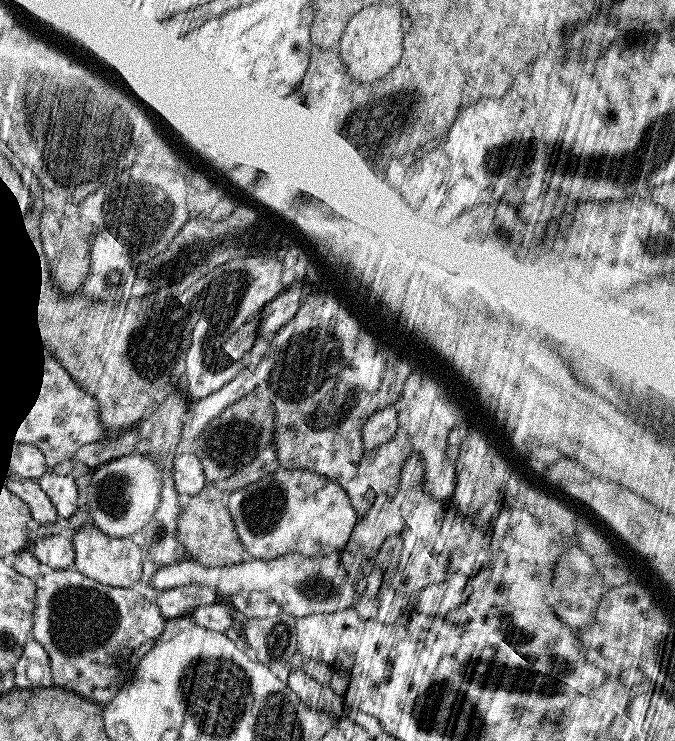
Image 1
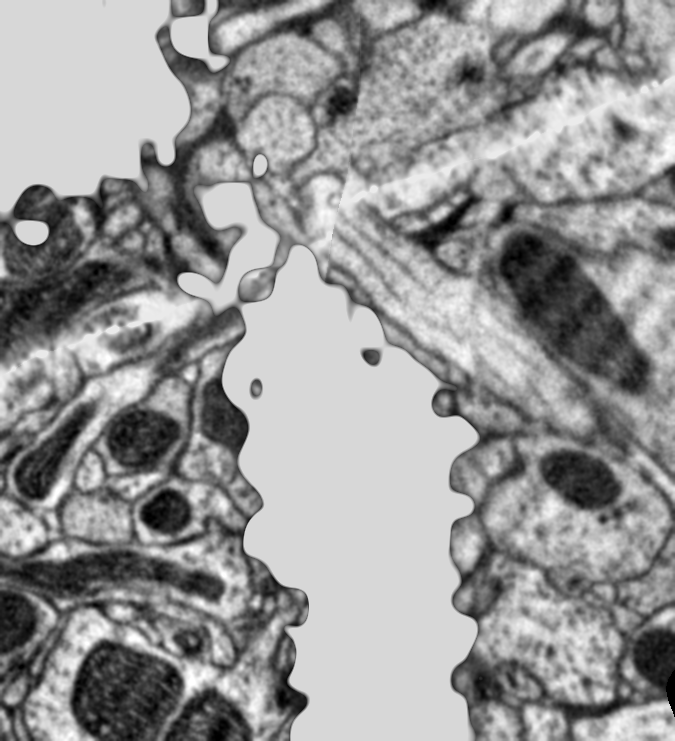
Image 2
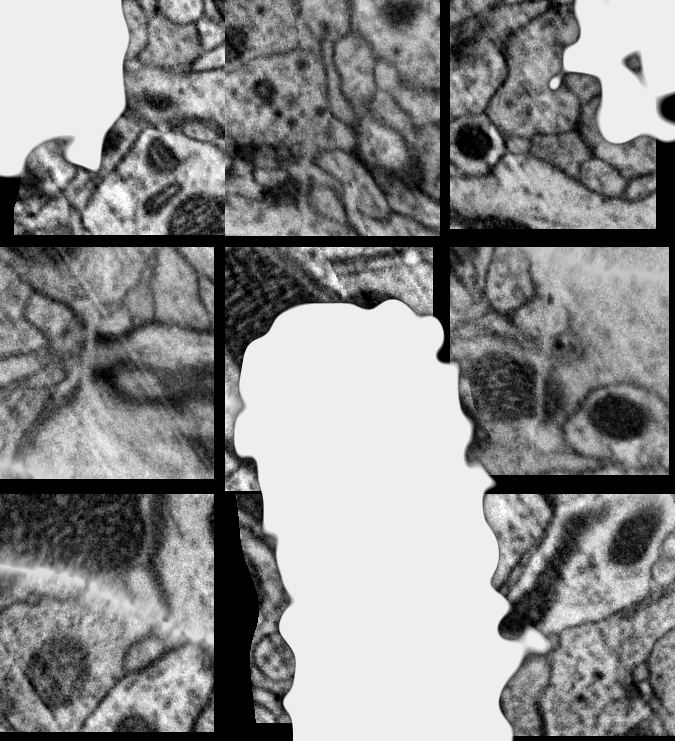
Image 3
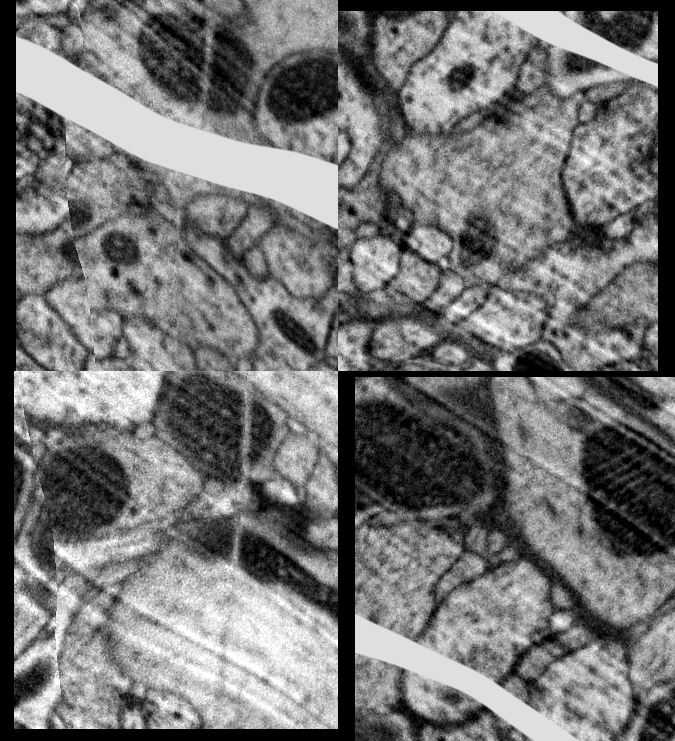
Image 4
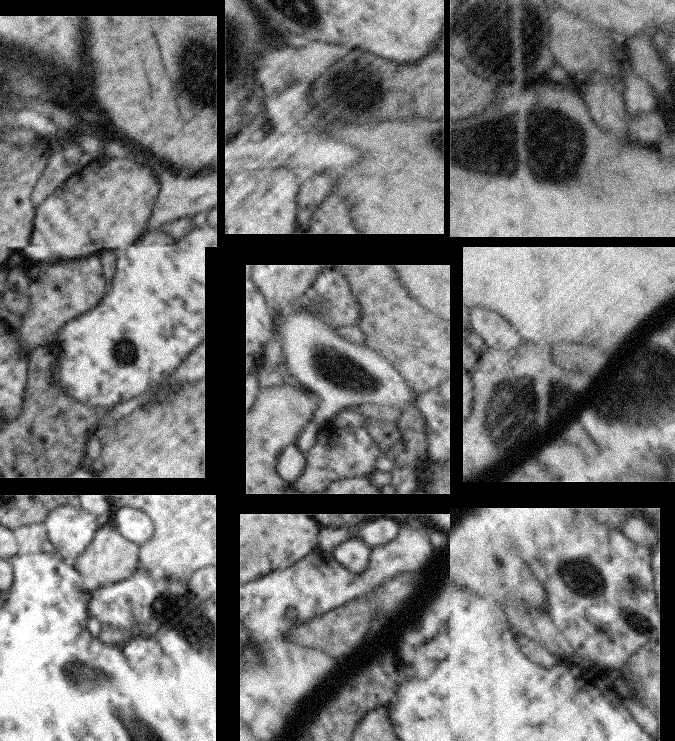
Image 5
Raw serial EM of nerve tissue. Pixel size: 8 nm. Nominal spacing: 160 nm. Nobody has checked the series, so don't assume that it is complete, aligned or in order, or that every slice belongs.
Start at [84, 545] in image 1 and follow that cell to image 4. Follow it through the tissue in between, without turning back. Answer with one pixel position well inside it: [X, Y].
[374, 262]

